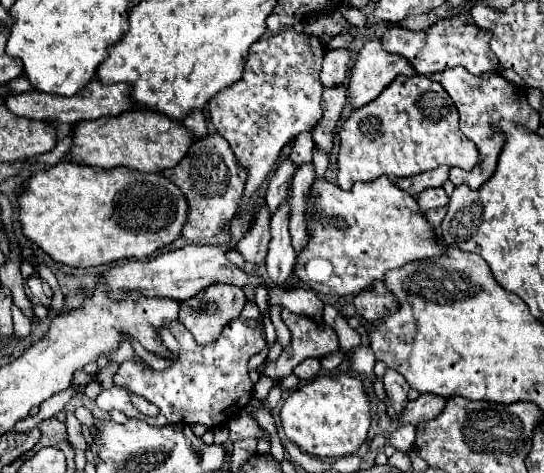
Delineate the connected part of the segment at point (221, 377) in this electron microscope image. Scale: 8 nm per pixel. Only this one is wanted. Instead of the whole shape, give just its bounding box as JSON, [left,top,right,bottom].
[97,301,265,427]

